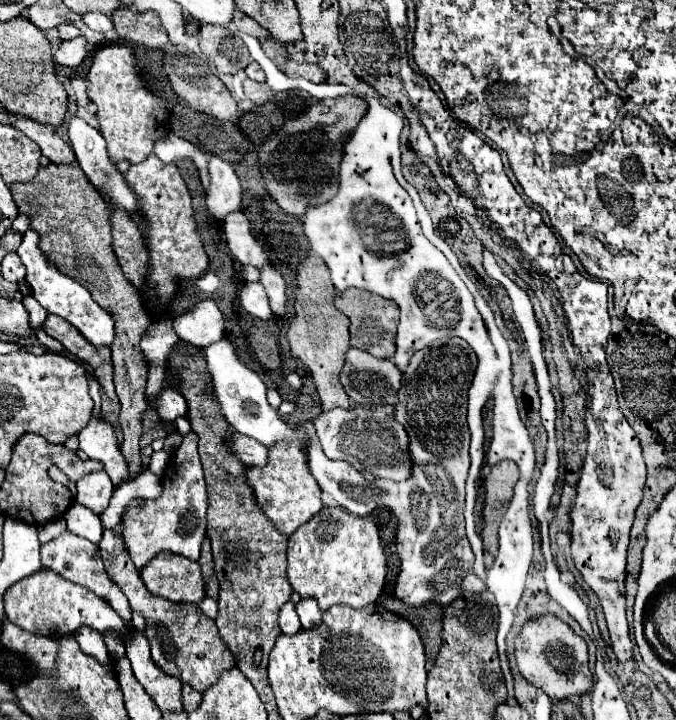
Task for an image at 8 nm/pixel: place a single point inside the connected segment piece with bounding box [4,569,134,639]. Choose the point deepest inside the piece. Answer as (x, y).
(45, 604)

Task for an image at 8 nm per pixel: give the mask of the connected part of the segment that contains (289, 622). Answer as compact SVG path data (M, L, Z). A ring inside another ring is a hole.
M288 601L282 609L280 609L280 629L282 633L296 633L300 629L300 621L298 621L298 613L296 613L296 605L292 601Z

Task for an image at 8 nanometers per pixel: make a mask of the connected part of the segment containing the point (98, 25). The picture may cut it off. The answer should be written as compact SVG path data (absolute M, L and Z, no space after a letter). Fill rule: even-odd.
M84 13L82 15L86 27L94 29L94 31L100 31L100 33L106 33L106 31L112 31L112 19L104 13Z

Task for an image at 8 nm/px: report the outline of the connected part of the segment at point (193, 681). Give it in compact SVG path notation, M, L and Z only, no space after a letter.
M106 529L98 549L106 563L108 577L128 597L132 611L140 613L146 619L144 633L152 647L152 659L166 675L180 679L182 683L190 685L196 691L206 691L210 685L214 685L218 681L222 671L228 671L234 667L234 655L232 655L232 651L228 651L228 645L220 639L212 619L202 615L196 609L196 605L192 605L192 603L174 603L164 597L152 595L144 587L144 583L138 575L138 569L134 567L130 555L126 551L124 539L118 531Z

